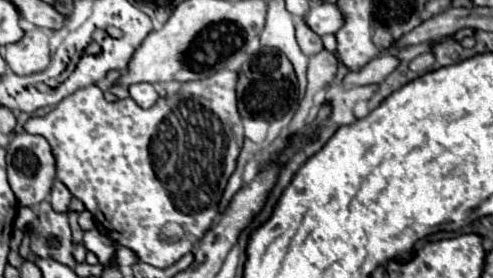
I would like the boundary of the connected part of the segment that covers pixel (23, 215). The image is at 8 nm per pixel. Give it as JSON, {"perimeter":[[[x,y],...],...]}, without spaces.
{"perimeter":[[[20,206],[18,208],[18,216],[16,216],[16,228],[20,228],[20,230],[24,230],[24,226],[26,224],[30,224],[30,222],[34,222],[36,220],[36,212],[32,210],[32,208],[28,208],[28,206]]]}

